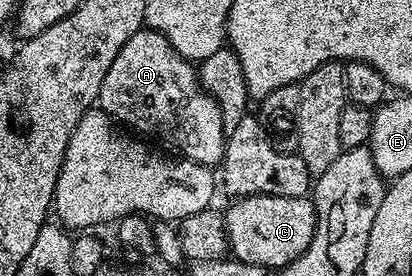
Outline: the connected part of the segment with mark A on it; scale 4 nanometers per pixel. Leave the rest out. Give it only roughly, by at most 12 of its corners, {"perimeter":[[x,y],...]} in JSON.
{"perimeter":[[128,37],[97,106],[211,169],[228,132],[168,37]]}

